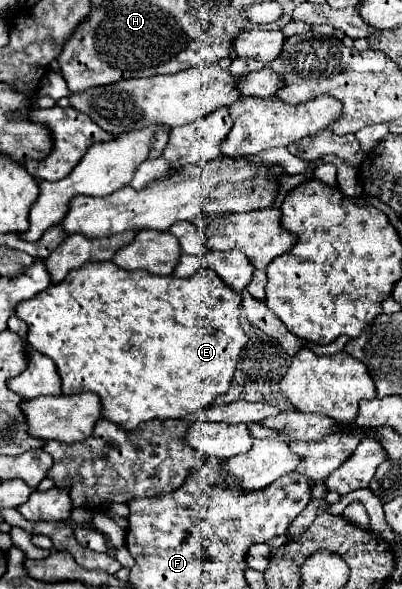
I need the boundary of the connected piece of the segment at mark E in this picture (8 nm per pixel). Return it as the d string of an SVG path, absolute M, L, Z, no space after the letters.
M94 261L94 263L82 265L80 269L70 271L62 283L50 285L48 289L38 293L36 297L32 297L28 301L22 301L16 307L16 315L28 323L30 345L56 363L58 375L62 379L62 391L66 395L74 395L74 393L82 393L82 391L98 393L100 399L102 399L104 417L108 421L118 423L124 429L136 429L140 423L150 421L150 419L182 419L182 417L186 417L186 415L190 415L198 409L208 407L218 395L224 395L228 391L230 381L232 381L234 371L236 371L240 351L242 351L244 343L248 341L248 337L242 331L240 321L238 321L240 303L242 303L242 297L236 291L232 291L212 269L200 269L192 277L182 279L182 277L174 277L174 275L160 277L160 275L152 275L152 273L146 273L146 271L126 271L118 265L114 265L112 261L108 261L108 263L106 261Z

